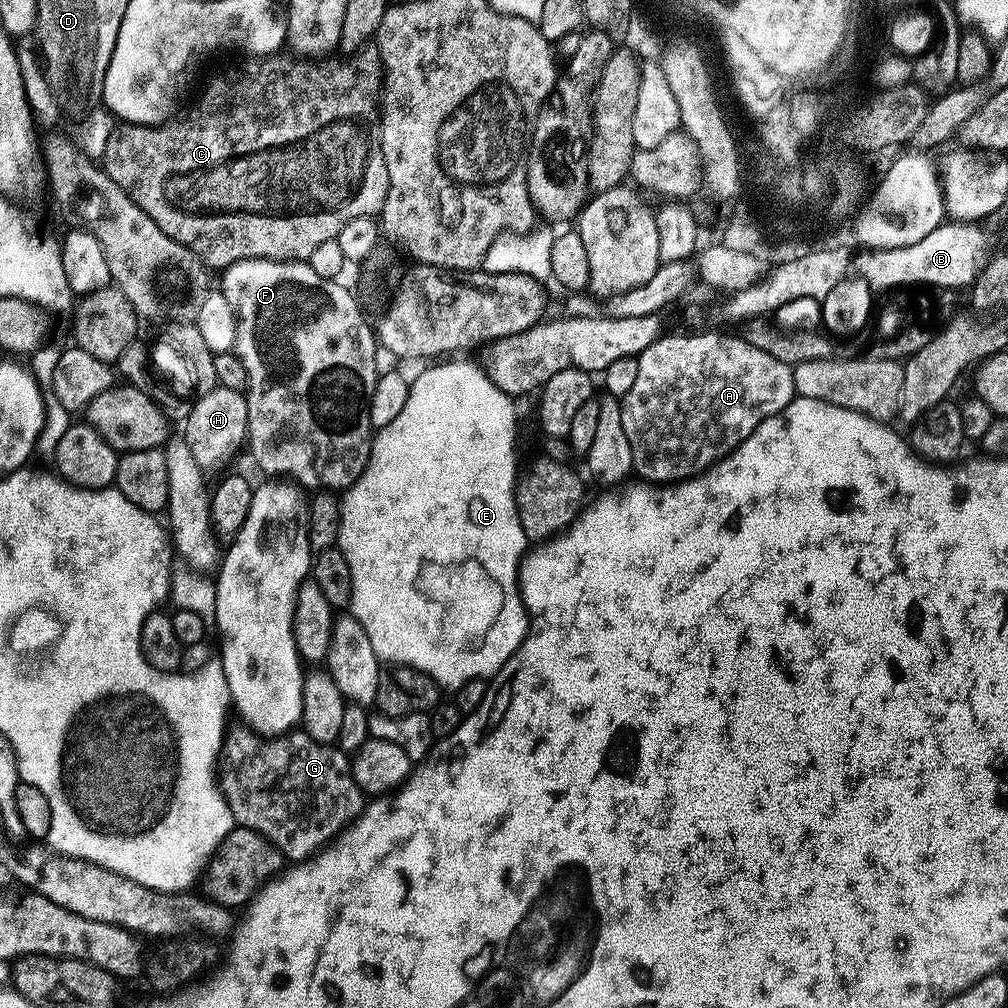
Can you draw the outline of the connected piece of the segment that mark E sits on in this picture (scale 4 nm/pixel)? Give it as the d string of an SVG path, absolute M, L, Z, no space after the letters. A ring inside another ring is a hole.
M444 362L433 363L436 364L433 368L426 369L417 380L411 381L402 414L398 414L398 418L394 418L390 426L375 433L376 440L371 441L372 452L368 455L362 474L342 496L338 547L346 562L350 562L351 615L356 616L362 622L366 634L370 634L370 646L374 646L377 658L392 666L404 664L408 668L416 668L436 681L441 689L455 690L471 680L489 678L492 675L495 677L520 647L530 621L524 611L524 602L520 599L518 579L520 562L526 552L526 537L516 509L518 467L516 468L516 408L512 405L515 404L513 397L507 396L488 377L483 367L440 363Z

